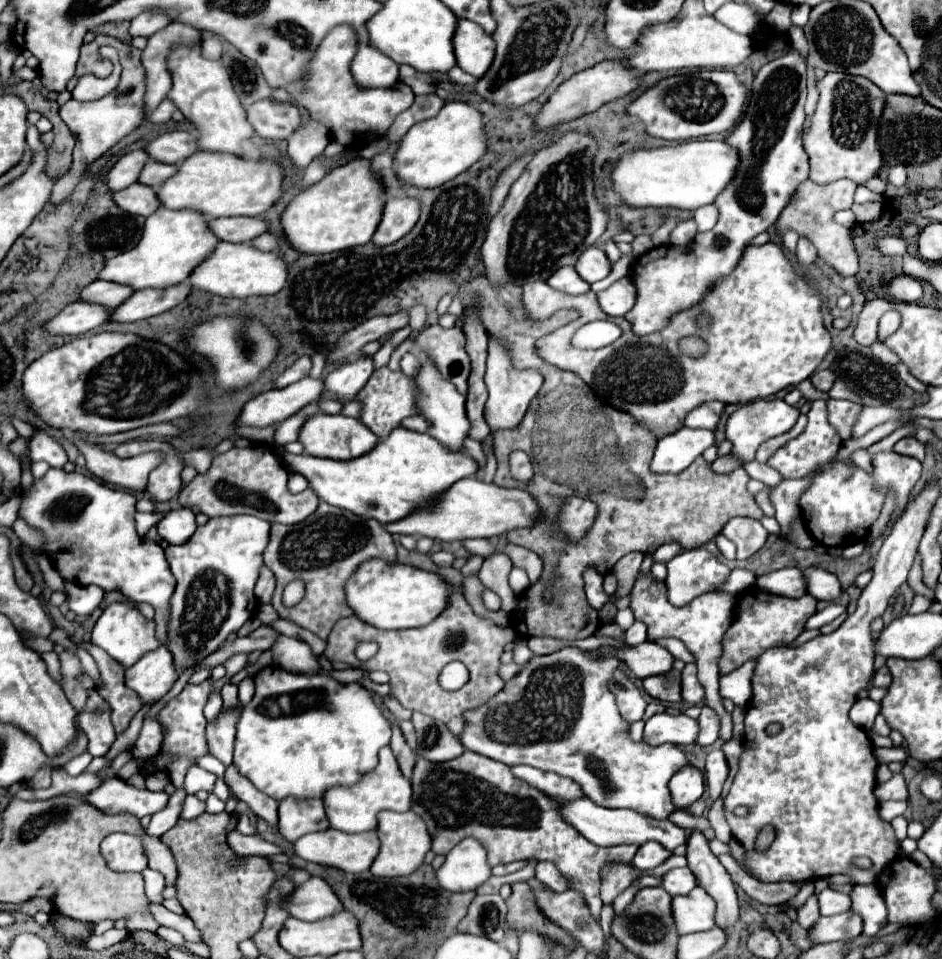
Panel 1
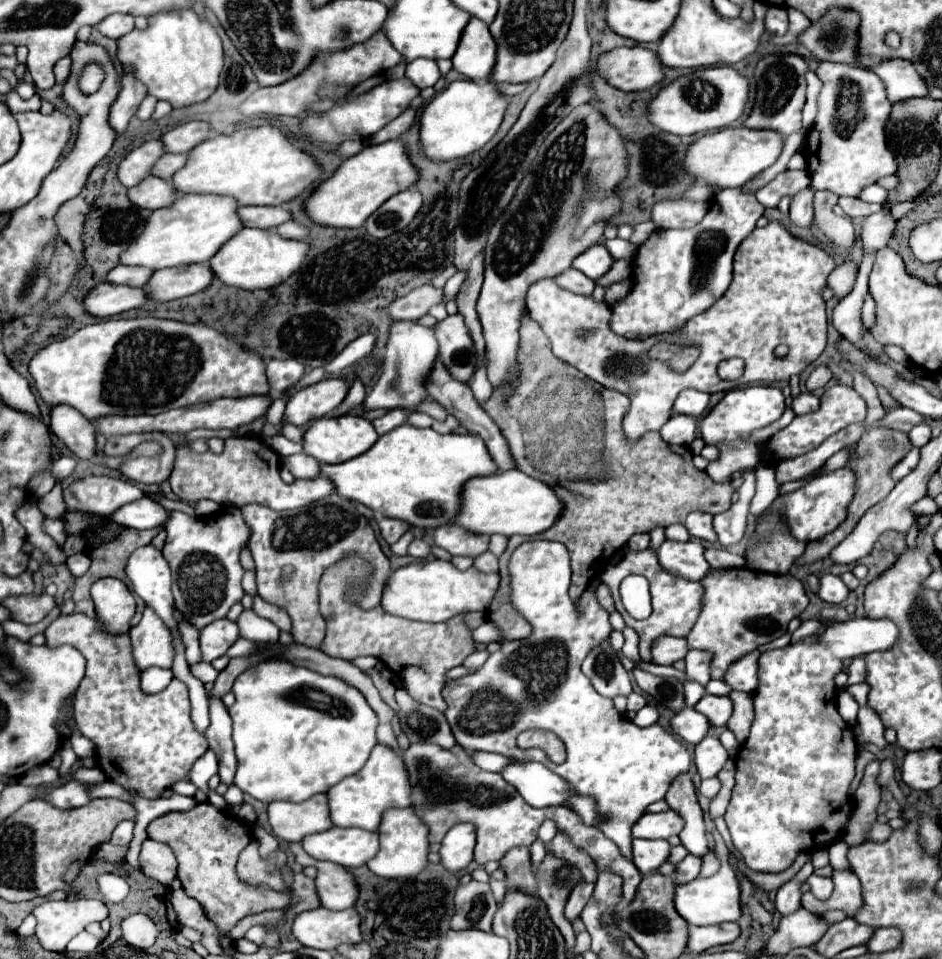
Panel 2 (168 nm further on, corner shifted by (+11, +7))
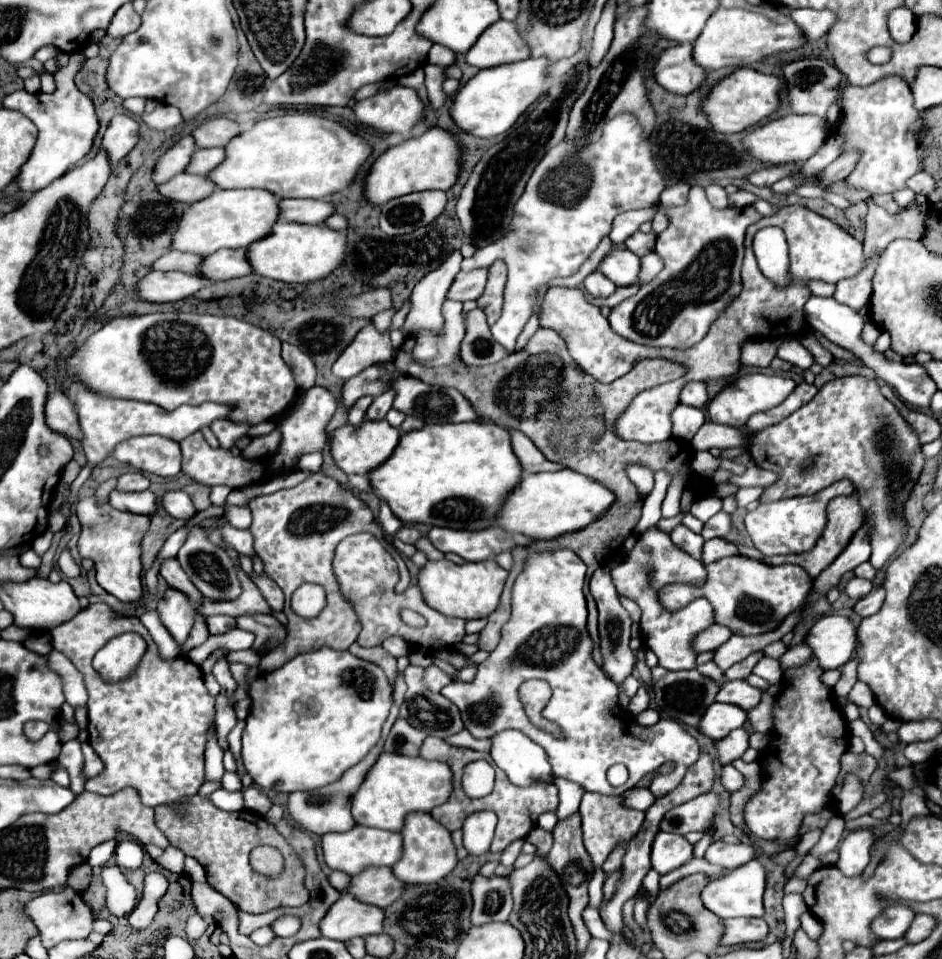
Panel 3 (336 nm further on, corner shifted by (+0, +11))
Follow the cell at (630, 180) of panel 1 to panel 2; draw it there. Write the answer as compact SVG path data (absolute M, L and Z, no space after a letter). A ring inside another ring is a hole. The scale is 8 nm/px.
M727 127L723 131L707 133L689 143L685 149L685 169L689 175L693 175L693 181L715 187L715 189L727 189L727 187L741 187L747 181L751 181L755 175L771 167L783 147L783 139L775 131L751 131L745 127Z

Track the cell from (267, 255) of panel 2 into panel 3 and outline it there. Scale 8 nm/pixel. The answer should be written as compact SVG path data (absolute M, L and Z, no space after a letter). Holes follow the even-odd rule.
M278 221L270 235L252 243L248 251L248 261L254 273L270 277L284 283L308 283L328 277L336 271L346 255L348 239L346 233L334 231L328 225L300 225L300 223L282 223Z

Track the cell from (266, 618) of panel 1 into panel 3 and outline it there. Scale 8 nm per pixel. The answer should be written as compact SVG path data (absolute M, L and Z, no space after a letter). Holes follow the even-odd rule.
M220 525L218 527L222 531L222 537L226 543L230 543L232 547L236 547L238 553L246 553L246 555L254 555L254 539L252 533L248 529L234 529L232 525Z

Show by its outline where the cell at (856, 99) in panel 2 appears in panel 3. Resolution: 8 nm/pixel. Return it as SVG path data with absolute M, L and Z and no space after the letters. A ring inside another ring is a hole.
M886 77L868 87L842 87L840 99L842 113L846 115L846 147L860 149L862 159L848 175L846 183L856 189L864 189L870 195L894 193L906 187L906 181L918 171L920 165L920 131L926 131L920 111L914 107L910 87L900 77Z

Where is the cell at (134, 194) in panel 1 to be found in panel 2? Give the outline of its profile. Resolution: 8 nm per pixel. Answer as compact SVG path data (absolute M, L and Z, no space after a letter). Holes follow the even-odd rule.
M149 175L141 183L137 183L137 187L129 189L129 199L133 199L137 207L153 211L171 205L177 199L177 193L167 181Z

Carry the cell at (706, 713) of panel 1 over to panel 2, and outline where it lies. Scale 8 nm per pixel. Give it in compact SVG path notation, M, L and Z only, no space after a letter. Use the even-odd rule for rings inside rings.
M705 695L697 705L695 711L705 715L709 719L711 727L723 727L727 719L731 717L733 705L729 697L715 697L715 695Z

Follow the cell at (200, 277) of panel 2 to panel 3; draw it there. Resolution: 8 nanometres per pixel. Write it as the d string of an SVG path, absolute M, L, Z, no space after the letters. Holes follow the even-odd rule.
M220 249L204 259L198 273L210 281L220 281L250 275L252 267L248 263L246 249Z

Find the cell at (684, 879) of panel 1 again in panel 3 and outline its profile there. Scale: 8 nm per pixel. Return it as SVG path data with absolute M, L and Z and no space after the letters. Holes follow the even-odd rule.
M714 841L710 845L710 849L706 851L706 859L720 867L734 869L734 867L742 867L742 865L750 863L752 859L756 859L756 849L746 843L732 845L732 843L724 843L724 841Z

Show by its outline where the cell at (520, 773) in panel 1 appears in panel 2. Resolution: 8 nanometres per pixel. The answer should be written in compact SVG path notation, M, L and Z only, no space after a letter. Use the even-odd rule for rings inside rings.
M473 751L473 761L481 769L493 771L493 773L501 773L505 765L513 763L509 757L503 757L503 755L497 755L497 753L483 753L483 751Z

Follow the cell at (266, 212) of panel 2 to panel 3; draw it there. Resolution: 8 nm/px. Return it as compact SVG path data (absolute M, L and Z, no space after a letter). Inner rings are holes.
M282 199L280 203L282 221L324 223L334 211L334 203L324 199Z

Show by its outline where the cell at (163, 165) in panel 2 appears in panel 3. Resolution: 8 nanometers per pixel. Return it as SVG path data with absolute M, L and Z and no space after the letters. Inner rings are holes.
M198 149L186 169L186 173L194 173L194 175L208 175L210 171L214 171L222 161L226 159L226 151L224 149Z

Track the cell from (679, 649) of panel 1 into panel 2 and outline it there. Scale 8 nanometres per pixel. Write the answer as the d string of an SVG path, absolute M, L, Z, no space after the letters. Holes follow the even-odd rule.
M713 569L703 581L703 611L693 631L687 635L689 649L711 653L711 679L721 679L727 667L749 651L771 643L787 633L787 625L793 617L799 617L809 605L803 583L795 577L765 575L751 569Z

